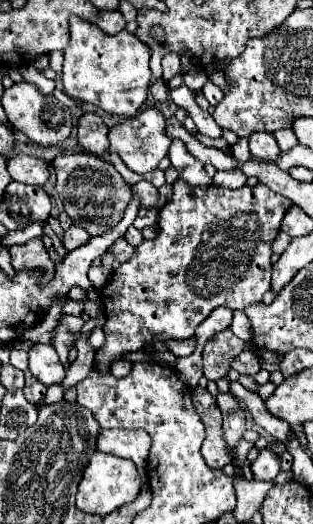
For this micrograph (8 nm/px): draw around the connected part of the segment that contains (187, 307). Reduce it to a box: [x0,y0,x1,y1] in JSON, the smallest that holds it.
[96,180,292,372]

